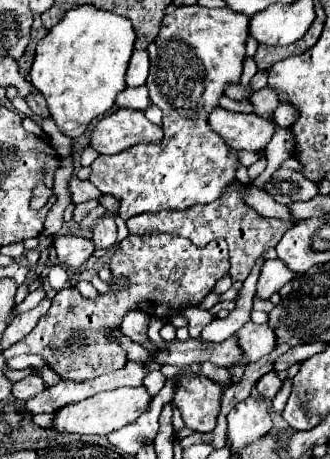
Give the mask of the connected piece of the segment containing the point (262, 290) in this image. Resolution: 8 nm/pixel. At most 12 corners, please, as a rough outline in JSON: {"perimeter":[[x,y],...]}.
{"perimeter":[[267,260],[257,296],[269,300],[293,278],[281,262]]}

